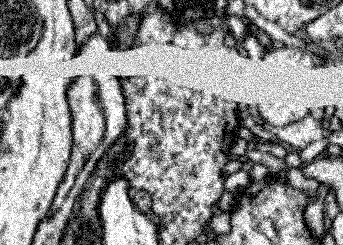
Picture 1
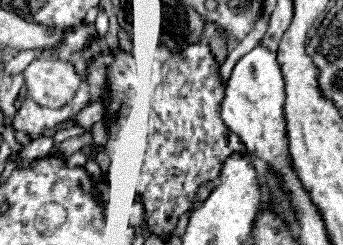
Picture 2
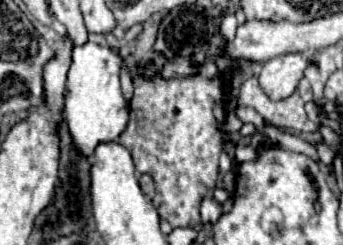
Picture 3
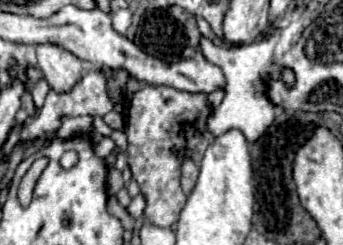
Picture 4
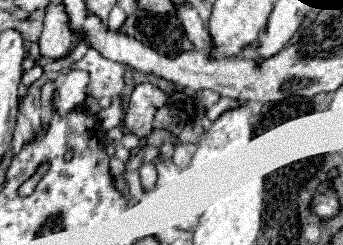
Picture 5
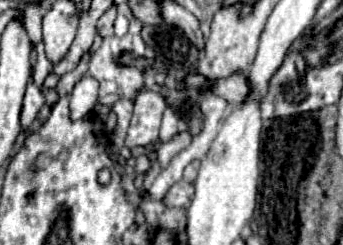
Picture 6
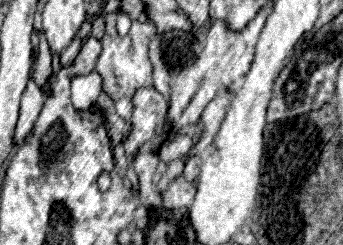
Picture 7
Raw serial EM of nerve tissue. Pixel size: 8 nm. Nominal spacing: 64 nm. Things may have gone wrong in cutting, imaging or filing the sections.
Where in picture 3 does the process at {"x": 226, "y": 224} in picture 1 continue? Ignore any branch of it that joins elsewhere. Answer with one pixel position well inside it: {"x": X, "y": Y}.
{"x": 209, "y": 212}

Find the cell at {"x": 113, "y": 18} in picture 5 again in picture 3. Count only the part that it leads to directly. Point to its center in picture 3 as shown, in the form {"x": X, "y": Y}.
{"x": 228, "y": 25}

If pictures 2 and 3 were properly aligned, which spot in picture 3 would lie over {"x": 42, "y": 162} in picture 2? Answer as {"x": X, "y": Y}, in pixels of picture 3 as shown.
{"x": 287, "y": 160}

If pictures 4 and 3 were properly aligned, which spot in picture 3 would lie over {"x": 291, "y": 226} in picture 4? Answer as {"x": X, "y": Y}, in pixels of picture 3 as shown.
{"x": 56, "y": 224}

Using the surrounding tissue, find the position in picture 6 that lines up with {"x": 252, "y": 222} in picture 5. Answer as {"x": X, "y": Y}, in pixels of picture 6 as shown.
{"x": 245, "y": 205}

